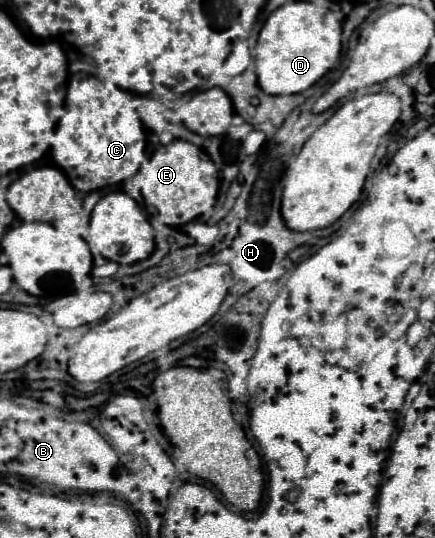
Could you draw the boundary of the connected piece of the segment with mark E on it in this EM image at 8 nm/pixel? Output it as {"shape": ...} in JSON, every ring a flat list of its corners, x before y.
{"shape":[[174,140,146,156,146,162,138,170,132,196,138,200,148,218,154,216,162,224,180,226,210,210,216,200,216,190,218,168,214,162,204,158,200,148,192,142]]}

